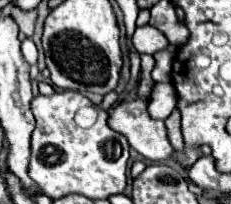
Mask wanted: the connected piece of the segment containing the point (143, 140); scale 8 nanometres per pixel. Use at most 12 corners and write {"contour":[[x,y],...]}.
{"contour":[[142,54],[134,100],[110,110],[112,130],[146,160],[174,156],[166,124],[148,116],[154,58]]}

